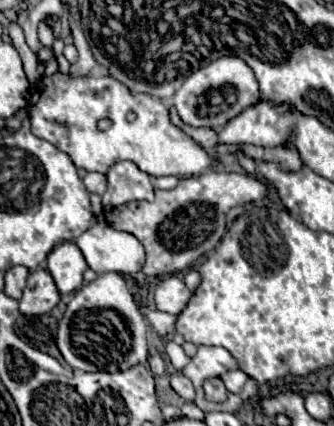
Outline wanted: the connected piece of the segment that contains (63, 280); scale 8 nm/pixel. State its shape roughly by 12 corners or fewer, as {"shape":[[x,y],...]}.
{"shape":[[60,244],[48,256],[46,270],[60,294],[82,286],[88,268],[74,244]]}

